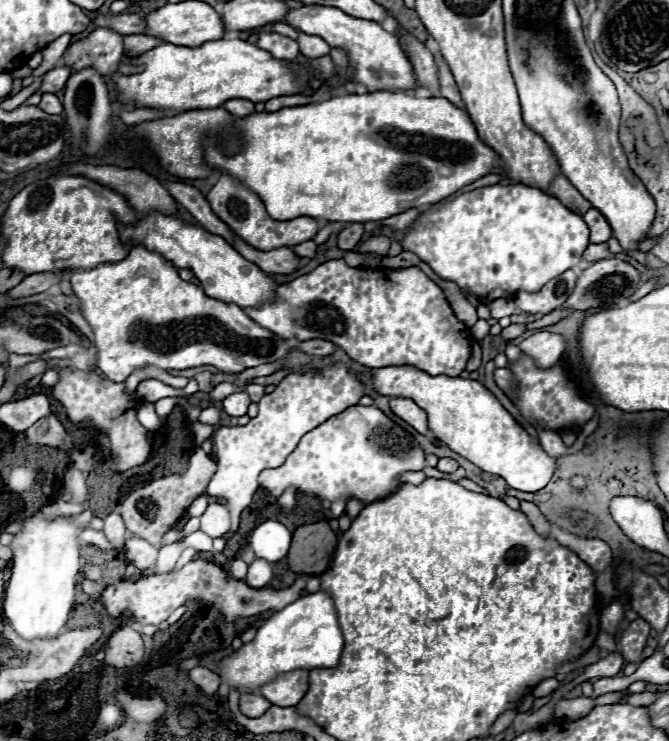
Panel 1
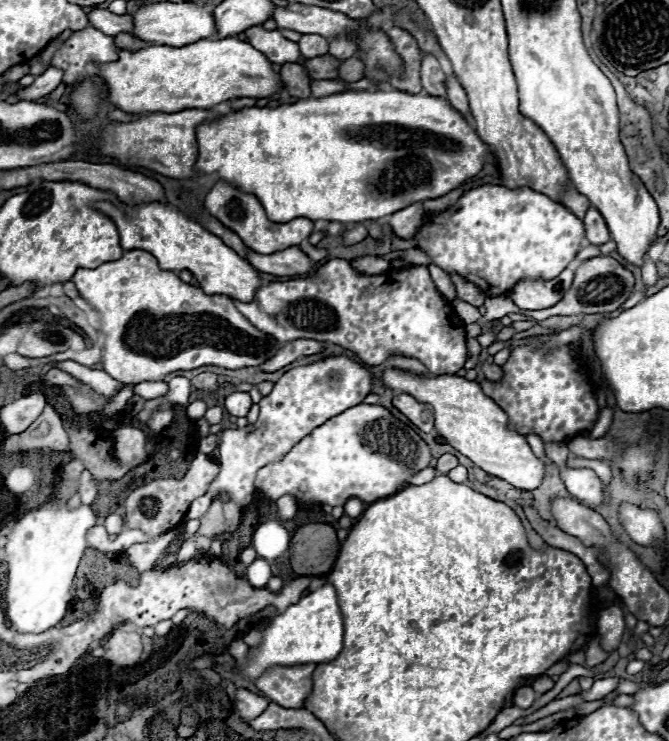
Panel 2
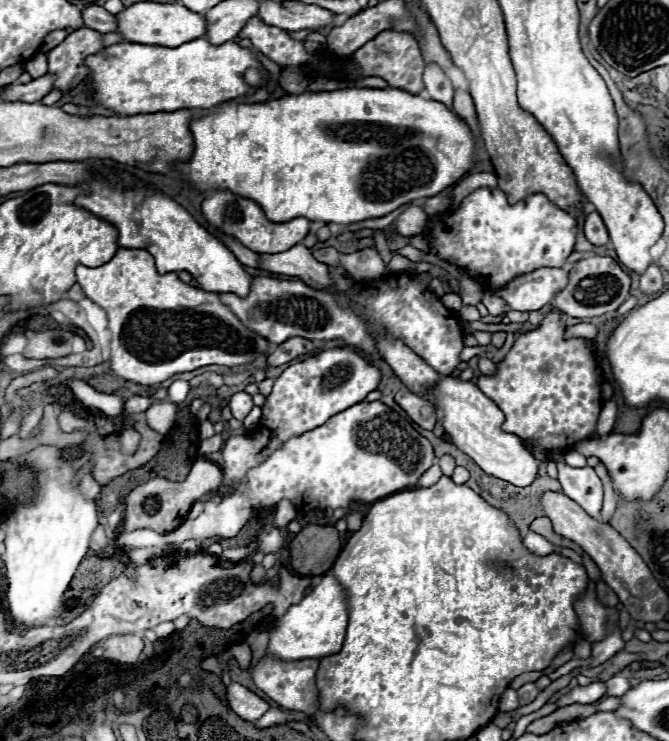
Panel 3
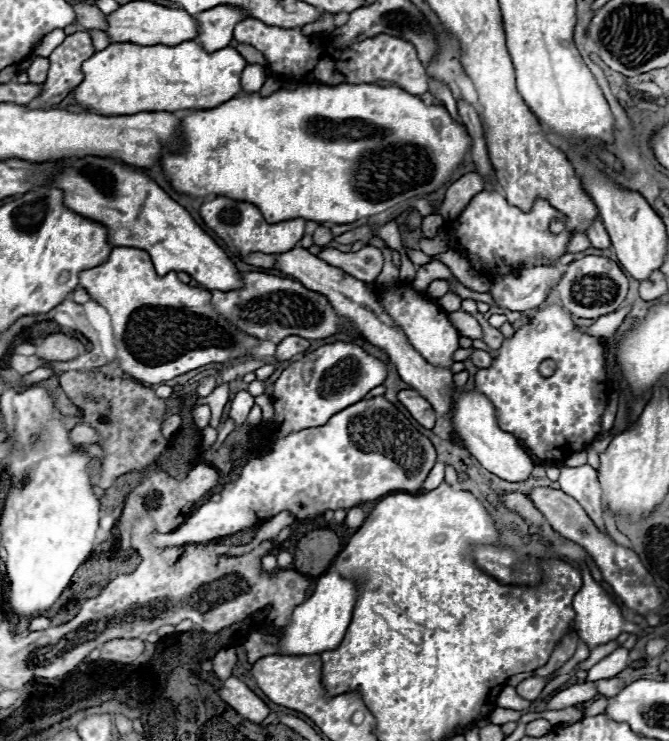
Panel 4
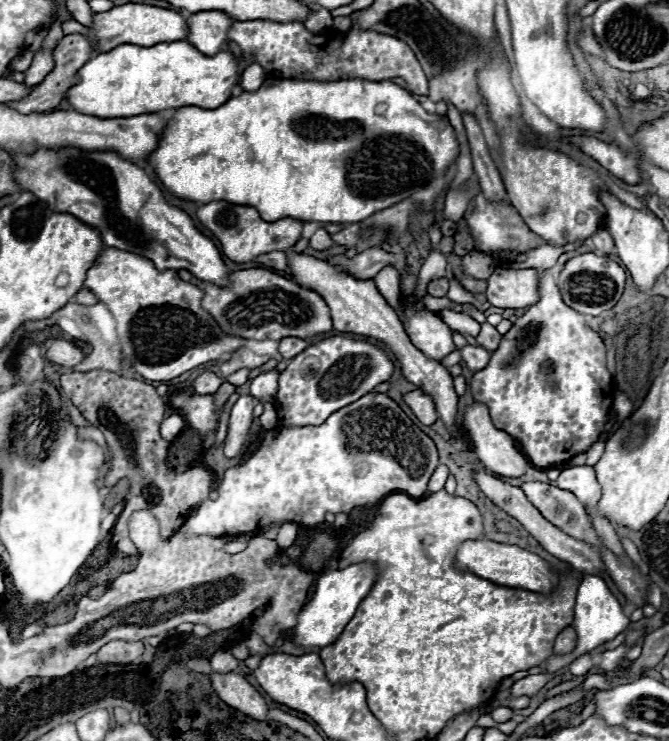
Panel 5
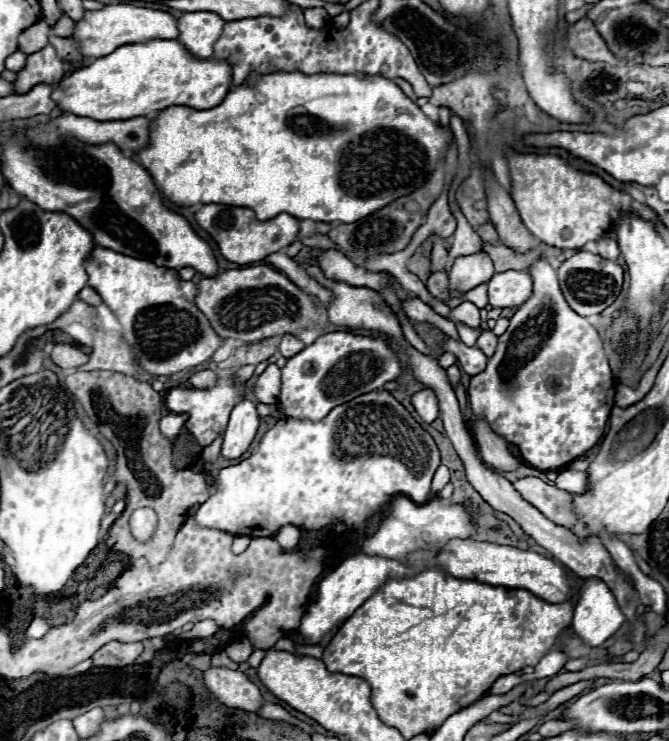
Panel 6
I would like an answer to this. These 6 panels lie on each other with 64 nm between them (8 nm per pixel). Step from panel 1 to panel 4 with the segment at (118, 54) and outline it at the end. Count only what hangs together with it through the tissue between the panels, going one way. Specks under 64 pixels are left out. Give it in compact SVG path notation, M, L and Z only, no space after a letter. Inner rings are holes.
M74 32L48 56L50 70L42 86L42 92L26 106L50 108L66 98L82 82L82 62L94 54L94 46L88 32Z

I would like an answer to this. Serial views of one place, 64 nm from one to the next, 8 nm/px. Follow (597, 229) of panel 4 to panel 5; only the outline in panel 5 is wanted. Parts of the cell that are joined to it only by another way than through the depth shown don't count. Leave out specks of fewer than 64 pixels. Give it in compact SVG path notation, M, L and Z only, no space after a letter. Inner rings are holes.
M600 228L594 236L592 236L592 242L594 242L594 246L602 252L602 254L614 254L616 250L614 250L614 240L612 240L612 236L610 236L610 232L606 230L606 228Z

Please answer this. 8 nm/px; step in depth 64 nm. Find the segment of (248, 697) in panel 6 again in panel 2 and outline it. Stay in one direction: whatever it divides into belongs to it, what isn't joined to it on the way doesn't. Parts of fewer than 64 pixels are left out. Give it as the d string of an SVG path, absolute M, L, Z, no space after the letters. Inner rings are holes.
M238 688L236 696L234 696L234 708L240 716L260 716L268 708L268 700L260 698L244 688Z

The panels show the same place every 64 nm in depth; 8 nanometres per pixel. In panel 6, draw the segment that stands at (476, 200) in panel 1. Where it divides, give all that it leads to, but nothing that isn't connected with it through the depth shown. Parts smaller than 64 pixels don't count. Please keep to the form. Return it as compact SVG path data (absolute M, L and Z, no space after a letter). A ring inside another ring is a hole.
M486 222L484 226L478 228L478 234L482 238L482 242L490 242L490 244L500 244L498 240L498 234L496 234L496 228L492 226L492 222Z

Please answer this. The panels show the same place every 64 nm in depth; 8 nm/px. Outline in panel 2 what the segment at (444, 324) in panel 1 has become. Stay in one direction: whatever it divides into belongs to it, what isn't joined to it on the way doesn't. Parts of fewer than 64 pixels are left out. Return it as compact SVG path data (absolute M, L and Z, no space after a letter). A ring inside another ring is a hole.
M334 258L322 266L322 270L312 278L288 280L288 282L268 282L256 290L252 302L234 300L238 312L258 330L270 334L278 342L290 342L298 338L310 338L320 342L334 342L352 350L364 364L378 366L388 360L388 354L400 352L418 358L432 374L456 374L466 362L466 330L464 322L454 314L452 306L434 286L430 272L426 268L406 268L388 270L378 276L366 276L352 272L348 260Z

